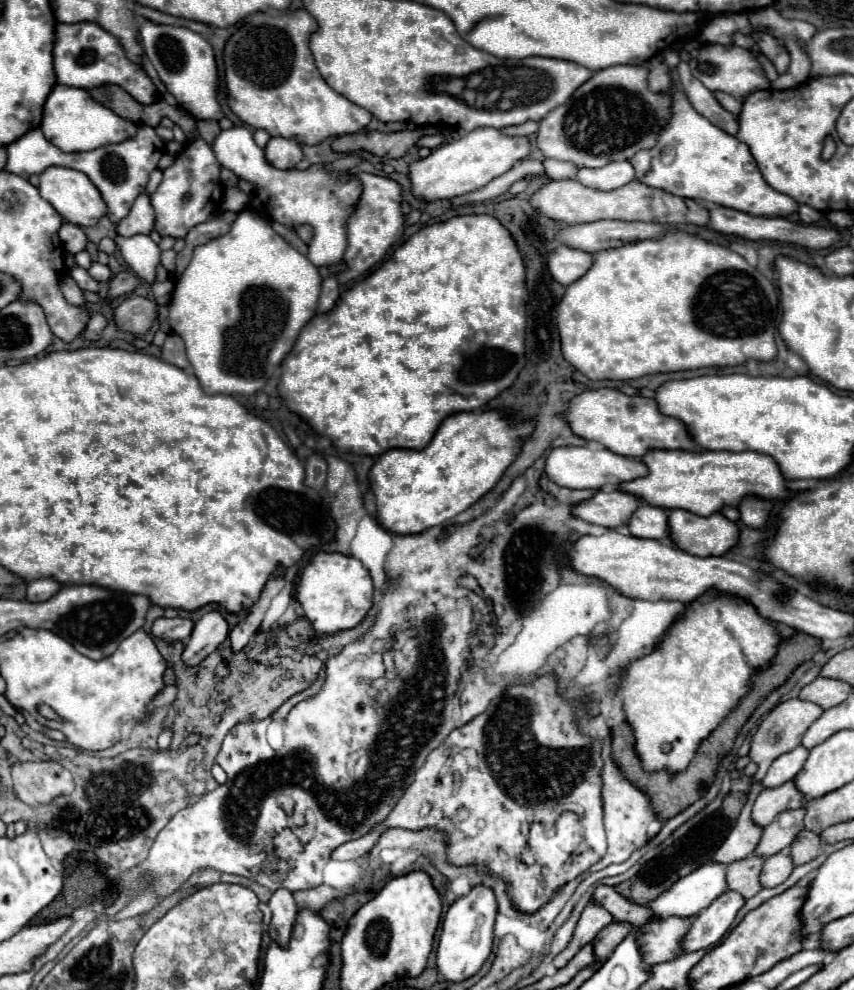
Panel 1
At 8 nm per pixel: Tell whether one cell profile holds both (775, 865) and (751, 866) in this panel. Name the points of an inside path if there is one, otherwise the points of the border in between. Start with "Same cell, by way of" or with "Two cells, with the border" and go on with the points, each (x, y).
Two cells, with the border (763, 888), (763, 885), (760, 883), (760, 875), (765, 863), (765, 858)

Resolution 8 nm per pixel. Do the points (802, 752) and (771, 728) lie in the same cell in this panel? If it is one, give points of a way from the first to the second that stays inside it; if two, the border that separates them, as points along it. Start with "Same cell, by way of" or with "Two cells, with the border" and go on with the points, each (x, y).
Two cells, with the border (762, 782), (770, 765), (780, 755), (793, 751), (801, 744)

